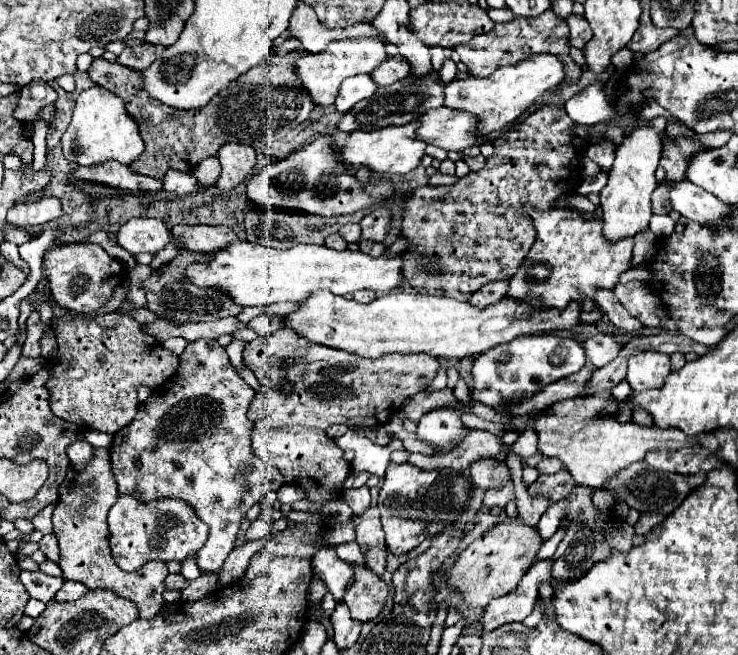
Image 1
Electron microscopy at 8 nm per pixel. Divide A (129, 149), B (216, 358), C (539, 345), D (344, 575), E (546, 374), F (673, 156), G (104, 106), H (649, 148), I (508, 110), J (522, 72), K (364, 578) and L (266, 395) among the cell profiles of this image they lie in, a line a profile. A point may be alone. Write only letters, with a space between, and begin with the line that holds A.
A G
B
C E
D
F
H
I J
K
L

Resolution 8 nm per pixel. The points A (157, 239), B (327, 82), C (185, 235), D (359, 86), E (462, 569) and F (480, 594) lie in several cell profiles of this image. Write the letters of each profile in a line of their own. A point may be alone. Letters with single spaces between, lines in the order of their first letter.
A
B
C
D
E F

